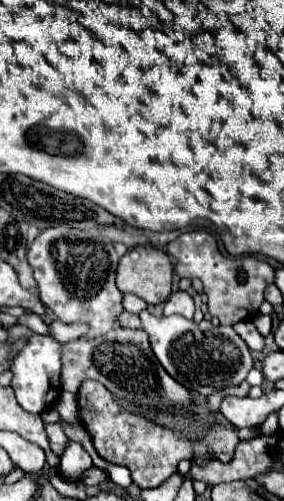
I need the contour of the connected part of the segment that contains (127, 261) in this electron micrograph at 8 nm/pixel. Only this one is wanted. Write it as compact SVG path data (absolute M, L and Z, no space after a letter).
M146 246L124 254L116 272L116 286L124 294L136 294L146 304L164 302L172 290L172 262L168 254Z

